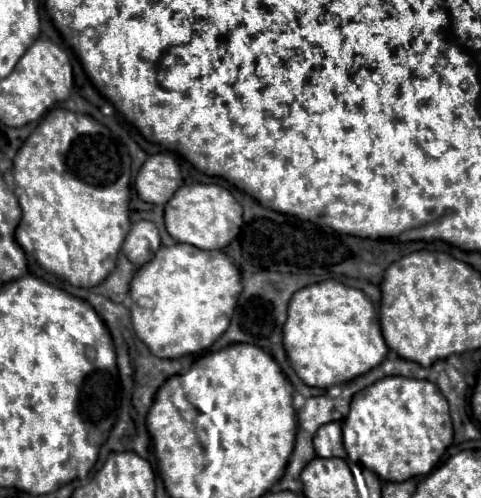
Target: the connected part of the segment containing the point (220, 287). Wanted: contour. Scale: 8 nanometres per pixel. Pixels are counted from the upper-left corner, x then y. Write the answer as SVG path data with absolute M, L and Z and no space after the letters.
M176 243L172 247L160 247L152 261L140 267L130 283L132 305L132 327L142 343L162 359L178 359L182 355L200 353L208 349L230 325L238 295L242 291L240 271L232 259L222 251L200 251L192 245Z

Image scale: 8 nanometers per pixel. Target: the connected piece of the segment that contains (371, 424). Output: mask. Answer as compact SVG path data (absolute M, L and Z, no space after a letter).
M384 377L372 387L360 391L360 395L354 395L342 431L348 459L374 471L384 481L406 481L410 477L430 473L452 443L452 419L448 413L448 401L434 383L408 377Z

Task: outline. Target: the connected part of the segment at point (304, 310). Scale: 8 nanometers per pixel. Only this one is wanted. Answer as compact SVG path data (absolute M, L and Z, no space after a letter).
M322 281L296 291L288 305L288 319L284 325L284 349L296 375L310 387L326 389L364 375L380 365L388 353L388 347L384 339L380 339L380 323L376 323L376 319L378 315L374 305L358 289L344 287L334 281Z

